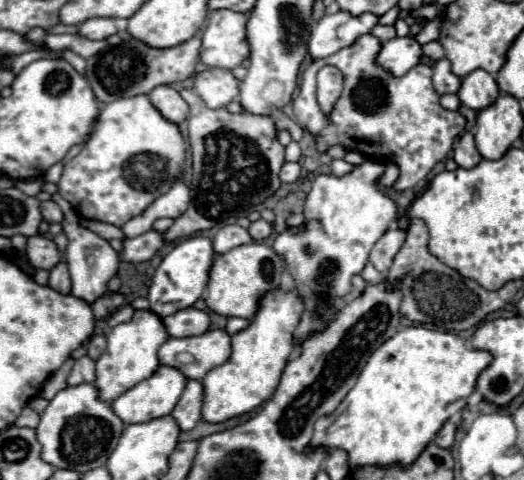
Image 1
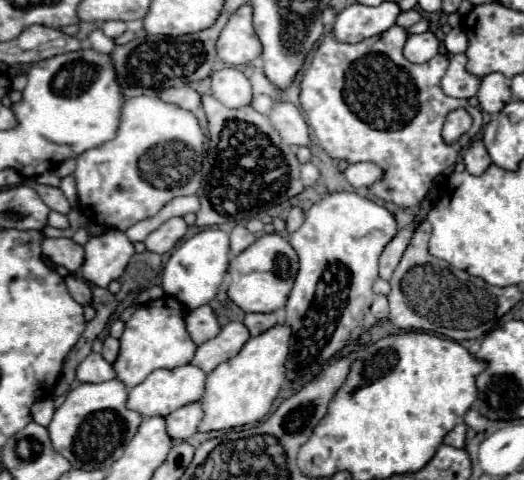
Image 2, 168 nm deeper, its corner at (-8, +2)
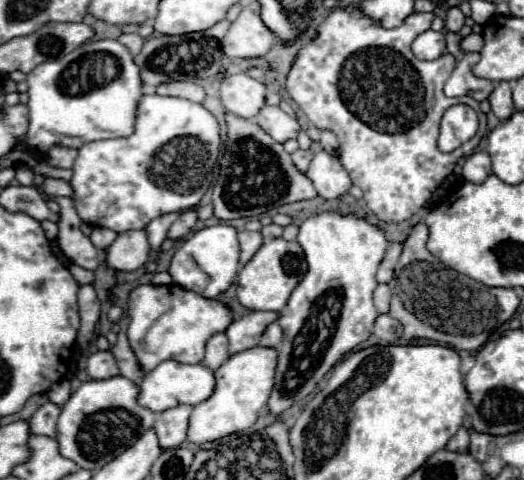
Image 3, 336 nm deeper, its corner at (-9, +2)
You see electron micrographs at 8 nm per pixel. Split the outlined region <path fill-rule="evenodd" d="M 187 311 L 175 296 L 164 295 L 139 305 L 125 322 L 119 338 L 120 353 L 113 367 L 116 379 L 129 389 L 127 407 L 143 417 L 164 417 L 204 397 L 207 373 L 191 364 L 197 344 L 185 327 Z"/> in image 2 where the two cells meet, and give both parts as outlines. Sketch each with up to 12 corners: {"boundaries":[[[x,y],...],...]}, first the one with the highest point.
{"boundaries":[[[175,296],[125,322],[116,379],[131,389],[191,363],[197,344]],[[160,368],[129,389],[127,407],[164,417],[204,397],[207,373]]]}

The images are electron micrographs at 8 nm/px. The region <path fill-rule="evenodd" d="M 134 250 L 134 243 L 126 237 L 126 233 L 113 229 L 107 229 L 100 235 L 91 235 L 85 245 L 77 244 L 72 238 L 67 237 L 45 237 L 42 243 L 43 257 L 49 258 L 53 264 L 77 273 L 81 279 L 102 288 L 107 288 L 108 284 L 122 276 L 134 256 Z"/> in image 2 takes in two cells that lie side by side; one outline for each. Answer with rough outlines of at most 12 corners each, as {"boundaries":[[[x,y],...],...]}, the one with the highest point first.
{"boundaries":[[[126,233],[91,235],[78,275],[102,288],[135,253]],[[45,237],[43,257],[77,274],[83,245],[67,237]]]}

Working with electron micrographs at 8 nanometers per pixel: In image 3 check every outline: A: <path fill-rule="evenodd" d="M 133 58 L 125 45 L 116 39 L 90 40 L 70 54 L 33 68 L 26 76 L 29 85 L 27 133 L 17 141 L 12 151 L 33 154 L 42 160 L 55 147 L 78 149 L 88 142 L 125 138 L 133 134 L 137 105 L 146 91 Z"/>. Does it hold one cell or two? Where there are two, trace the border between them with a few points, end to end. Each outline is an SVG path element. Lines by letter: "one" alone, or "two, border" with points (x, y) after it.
A: one

